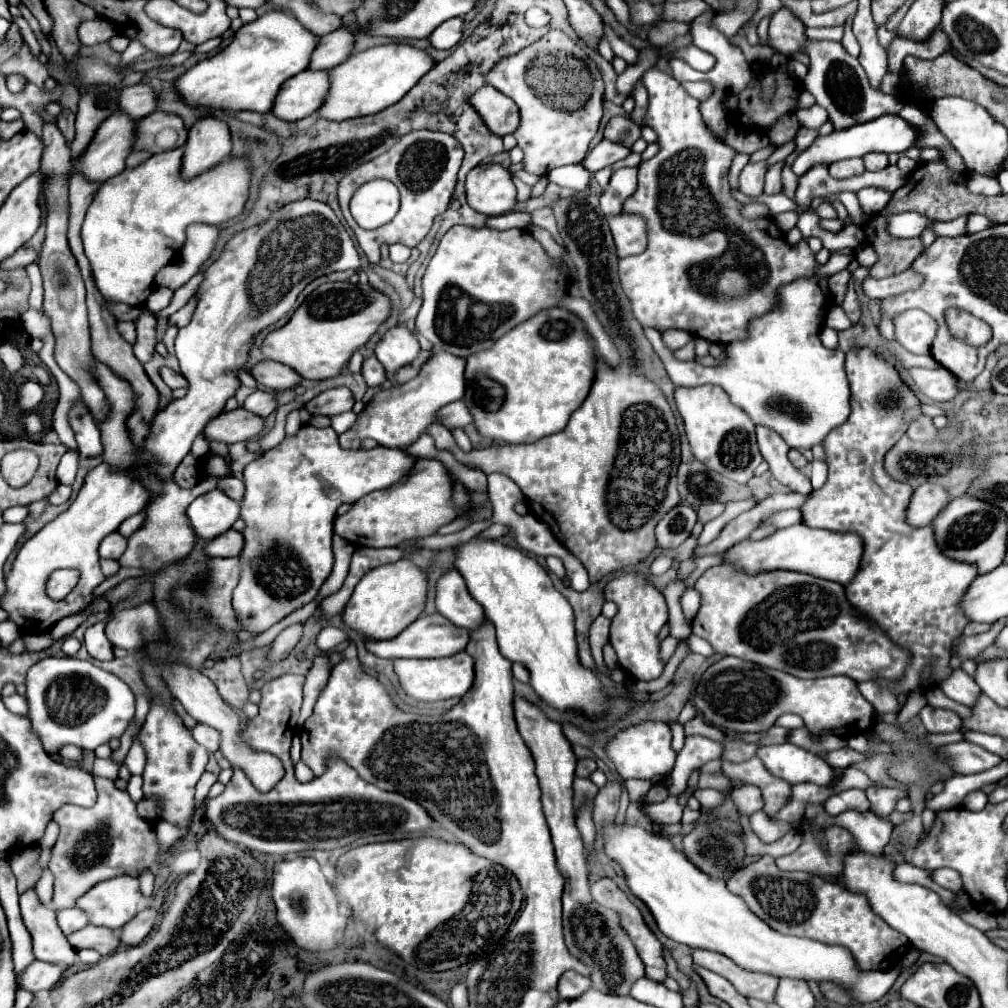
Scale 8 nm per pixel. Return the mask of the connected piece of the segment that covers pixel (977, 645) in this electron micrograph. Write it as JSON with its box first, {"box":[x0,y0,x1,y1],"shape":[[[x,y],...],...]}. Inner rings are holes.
{"box":[950,619,1006,669],"shape":[[[1006,619],[996,621],[986,633],[980,633],[980,635],[974,635],[974,637],[962,637],[960,647],[956,647],[958,657],[952,657],[950,667],[952,667],[952,669],[958,669],[958,667],[962,665],[962,663],[960,663],[962,657],[966,657],[966,659],[974,659],[984,647],[988,647],[988,645],[994,643],[994,639],[996,639],[998,633],[1002,631],[1002,627],[1006,627]]]}

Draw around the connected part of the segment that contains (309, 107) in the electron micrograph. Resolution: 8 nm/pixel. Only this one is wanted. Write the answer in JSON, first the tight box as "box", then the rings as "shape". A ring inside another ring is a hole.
{"box":[272,69,330,121],"shape":[[[306,69],[288,79],[276,97],[272,113],[284,121],[298,121],[316,113],[330,89],[330,71]]]}

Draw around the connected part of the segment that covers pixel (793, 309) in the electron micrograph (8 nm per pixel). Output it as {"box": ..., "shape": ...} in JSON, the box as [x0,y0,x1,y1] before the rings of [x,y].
{"box":[644,279,850,449],"shape":[[[800,279],[784,285],[778,295],[778,307],[750,323],[748,339],[728,345],[728,359],[720,367],[680,361],[672,349],[664,347],[658,331],[650,327],[644,331],[674,385],[720,385],[754,425],[776,431],[792,449],[812,449],[814,445],[822,445],[826,435],[850,415],[844,353],[840,349],[826,349],[818,337],[824,327],[824,317],[832,307],[832,297],[826,279]]]}

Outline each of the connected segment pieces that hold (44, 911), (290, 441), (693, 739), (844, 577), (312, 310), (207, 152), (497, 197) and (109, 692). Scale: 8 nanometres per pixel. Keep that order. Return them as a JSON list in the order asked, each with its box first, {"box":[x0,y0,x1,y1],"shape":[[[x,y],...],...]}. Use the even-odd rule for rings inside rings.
[{"box":[20,891,76,967],"shape":[[[36,891],[20,895],[20,909],[24,925],[34,941],[36,959],[46,963],[64,963],[64,967],[74,965],[76,951],[62,935],[56,923],[56,913],[40,903]]]},{"box":[232,425,418,635],"shape":[[[304,425],[296,437],[288,437],[278,447],[248,463],[244,469],[246,493],[240,503],[242,519],[248,525],[242,533],[246,541],[240,555],[244,567],[232,597],[232,607],[240,627],[252,635],[260,635],[292,611],[310,603],[334,565],[332,523],[338,507],[342,503],[358,501],[368,495],[368,491],[390,487],[408,475],[416,461],[418,457],[404,453],[402,449],[388,447],[344,451],[332,427],[316,429],[312,425]],[[282,547],[288,549],[290,557],[296,559],[302,569],[302,575],[298,573],[298,581],[288,585],[294,589],[286,589],[286,585],[278,587],[278,583],[270,585],[258,575],[264,557],[280,553]]]},{"box":[668,735,722,795],"shape":[[[688,735],[686,743],[678,753],[674,768],[670,774],[672,783],[668,787],[671,795],[680,795],[686,789],[686,781],[692,771],[700,769],[712,759],[722,757],[722,745],[700,737],[700,735]]]},{"box":[726,523,864,585],"shape":[[[804,523],[788,527],[788,529],[778,529],[774,535],[762,541],[742,541],[734,549],[728,549],[726,553],[726,563],[732,563],[740,569],[754,573],[760,571],[774,571],[774,569],[792,569],[800,573],[810,573],[820,579],[828,579],[840,585],[848,585],[860,565],[864,553],[864,543],[862,537],[856,533],[834,533],[826,529],[812,529]]]},{"box":[262,283,390,379],"shape":[[[324,283],[296,309],[284,327],[268,333],[262,353],[272,361],[288,363],[304,379],[336,377],[348,365],[352,353],[362,349],[388,319],[390,309],[390,299],[368,283]]]},{"box":[182,115,232,177],"shape":[[[212,115],[200,117],[184,145],[184,161],[182,161],[182,177],[196,177],[206,169],[214,167],[216,163],[224,161],[226,155],[232,151],[232,139],[228,125]]]},{"box":[466,165,516,215],"shape":[[[480,165],[474,167],[466,177],[466,201],[482,215],[506,215],[516,209],[516,187],[512,183],[510,171],[500,165]]]},{"box":[26,657,134,755],"shape":[[[48,657],[32,665],[26,675],[26,699],[30,705],[28,719],[48,755],[60,753],[64,745],[76,745],[80,749],[94,751],[98,745],[104,745],[110,739],[120,739],[134,719],[134,693],[130,687],[116,675],[76,657]]]}]

